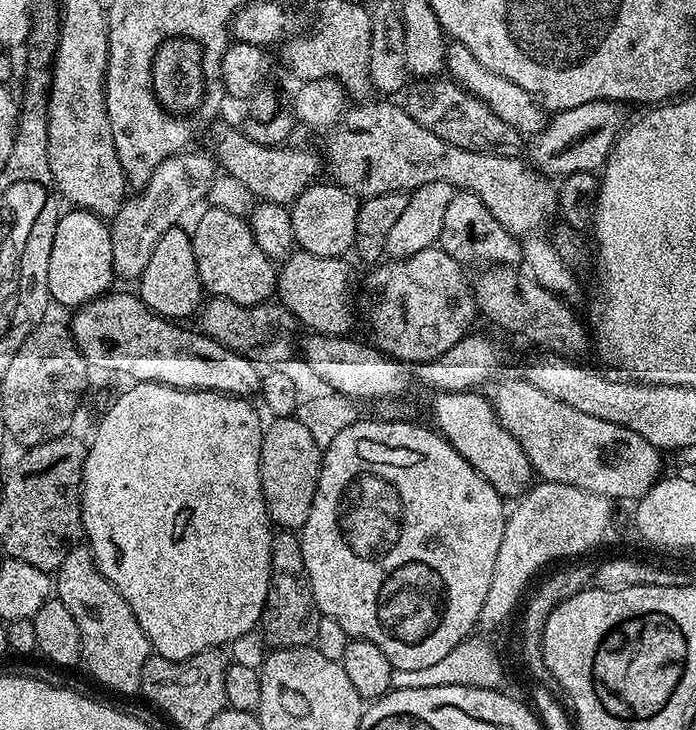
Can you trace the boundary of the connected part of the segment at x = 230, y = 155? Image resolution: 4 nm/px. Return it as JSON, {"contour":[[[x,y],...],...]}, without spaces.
{"contour":[[[228,128],[224,132],[224,137],[220,140],[220,156],[218,164],[227,175],[238,178],[238,182],[246,182],[246,186],[252,191],[253,197],[260,200],[269,200],[275,204],[285,206],[291,205],[297,200],[311,184],[317,183],[319,172],[322,172],[322,156],[319,151],[311,152],[308,148],[290,148],[291,146],[268,147],[252,141],[243,131]]]}

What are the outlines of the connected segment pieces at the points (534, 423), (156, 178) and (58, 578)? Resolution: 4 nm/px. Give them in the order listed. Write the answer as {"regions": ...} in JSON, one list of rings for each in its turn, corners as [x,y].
{"regions":[[[[523,378],[500,379],[493,379],[487,385],[487,398],[498,422],[502,422],[518,446],[522,446],[526,458],[532,463],[533,473],[538,474],[541,481],[580,487],[611,502],[635,502],[661,479],[661,449],[634,434],[634,430],[582,414],[582,410],[574,410],[574,406],[566,406],[566,402],[550,398],[550,394],[542,394],[538,386],[530,386],[530,382]]],[[[185,150],[176,153],[168,159],[164,159],[158,167],[155,168],[154,174],[137,192],[138,194],[129,195],[121,204],[119,210],[111,217],[109,228],[111,230],[111,260],[113,273],[120,279],[135,281],[145,272],[150,255],[153,254],[154,246],[157,245],[158,238],[166,230],[175,227],[179,220],[194,204],[201,202],[211,191],[212,181],[216,177],[216,162],[200,152]]],[[[86,546],[72,548],[70,554],[66,554],[62,566],[56,569],[54,596],[62,602],[62,606],[66,606],[66,610],[70,610],[70,614],[74,614],[74,622],[78,622],[78,634],[82,642],[80,658],[83,667],[88,667],[89,674],[112,692],[139,693],[142,666],[146,666],[150,655],[148,639],[142,626],[138,626],[138,618],[134,618],[134,610],[130,610],[130,606],[126,606],[126,598],[122,598],[122,594],[118,594],[118,590],[114,590],[106,578],[102,578],[92,552]]]]}

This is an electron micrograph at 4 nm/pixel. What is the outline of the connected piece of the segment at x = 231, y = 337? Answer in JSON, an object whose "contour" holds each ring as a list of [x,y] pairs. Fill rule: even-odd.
{"contour":[[[208,296],[198,313],[199,320],[199,331],[247,360],[253,360],[257,366],[283,365],[280,363],[291,358],[292,348],[294,352],[298,344],[296,319],[290,314],[290,310],[286,310],[279,302],[242,306],[238,302],[230,302],[230,298]]]}

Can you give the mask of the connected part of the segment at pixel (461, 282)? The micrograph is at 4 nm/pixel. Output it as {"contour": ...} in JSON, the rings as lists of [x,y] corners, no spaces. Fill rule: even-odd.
{"contour":[[[439,246],[426,250],[418,250],[418,254],[408,257],[407,260],[395,258],[375,265],[376,268],[364,280],[364,316],[368,319],[368,336],[375,347],[385,356],[393,360],[403,360],[409,366],[425,364],[428,360],[436,360],[454,342],[463,336],[469,335],[471,326],[478,320],[478,309],[473,285],[464,277],[465,269],[450,254],[446,254]]]}

